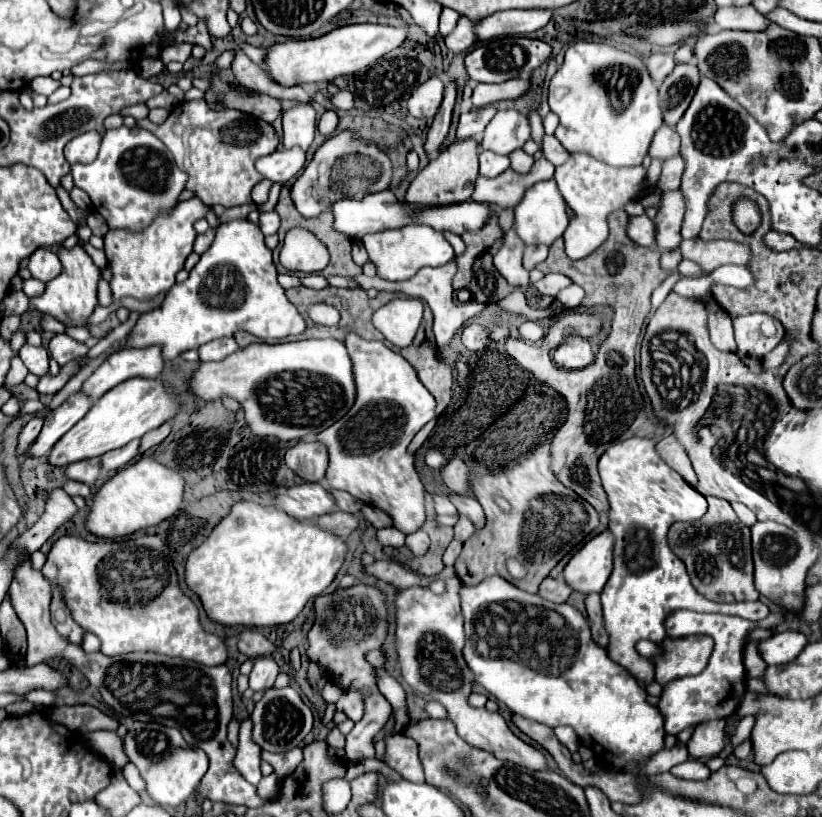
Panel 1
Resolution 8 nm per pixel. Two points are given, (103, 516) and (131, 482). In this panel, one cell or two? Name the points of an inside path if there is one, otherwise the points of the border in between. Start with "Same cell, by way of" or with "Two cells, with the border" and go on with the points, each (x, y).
Same cell, by way of (114, 499)

